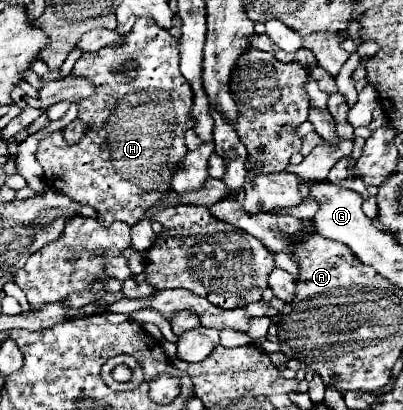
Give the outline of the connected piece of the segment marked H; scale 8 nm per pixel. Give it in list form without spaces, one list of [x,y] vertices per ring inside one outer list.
[[[140,17],[120,47],[84,53],[74,65],[74,75],[78,75],[78,69],[80,75],[86,75],[96,85],[96,95],[82,99],[78,111],[78,117],[90,125],[90,131],[74,145],[66,143],[61,130],[40,141],[36,157],[44,169],[46,185],[82,205],[94,207],[100,225],[112,225],[116,221],[136,225],[146,215],[156,213],[156,209],[176,205],[178,195],[172,193],[170,177],[180,167],[184,153],[188,153],[184,133],[196,125],[196,119],[192,119],[192,87],[180,73],[180,39],[168,29],[160,29],[152,19]]]

